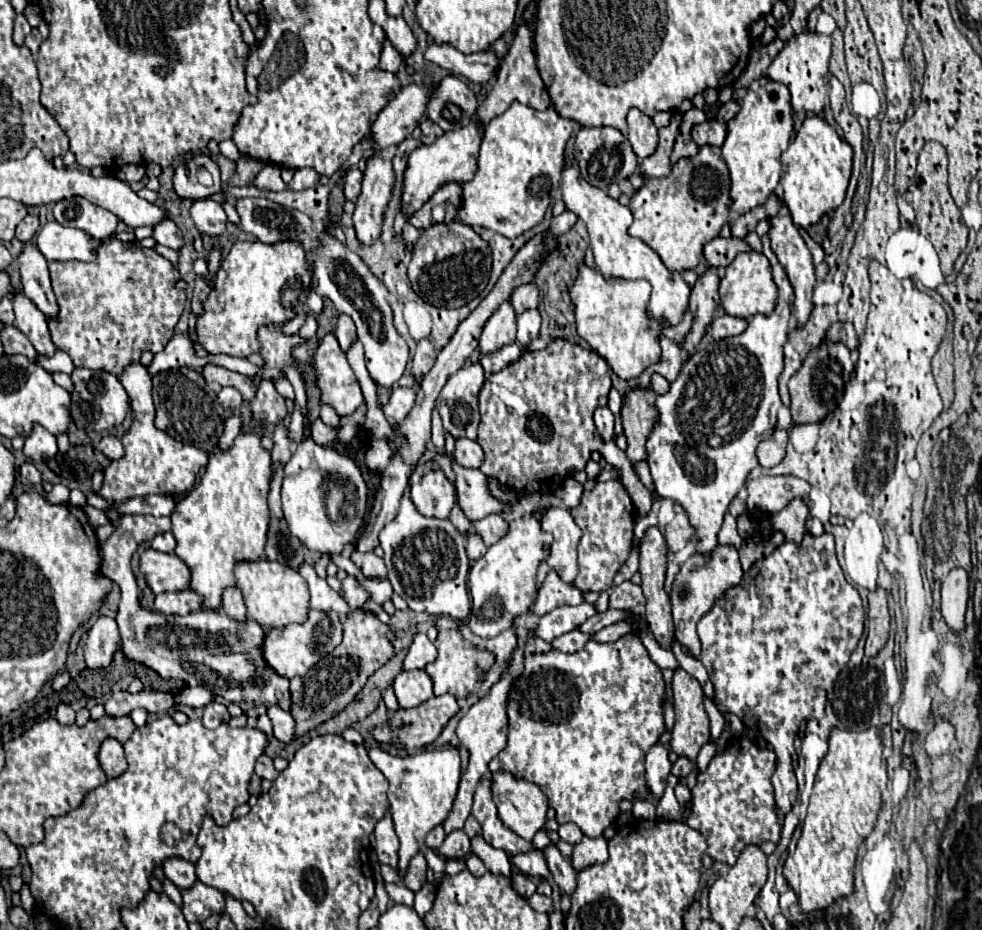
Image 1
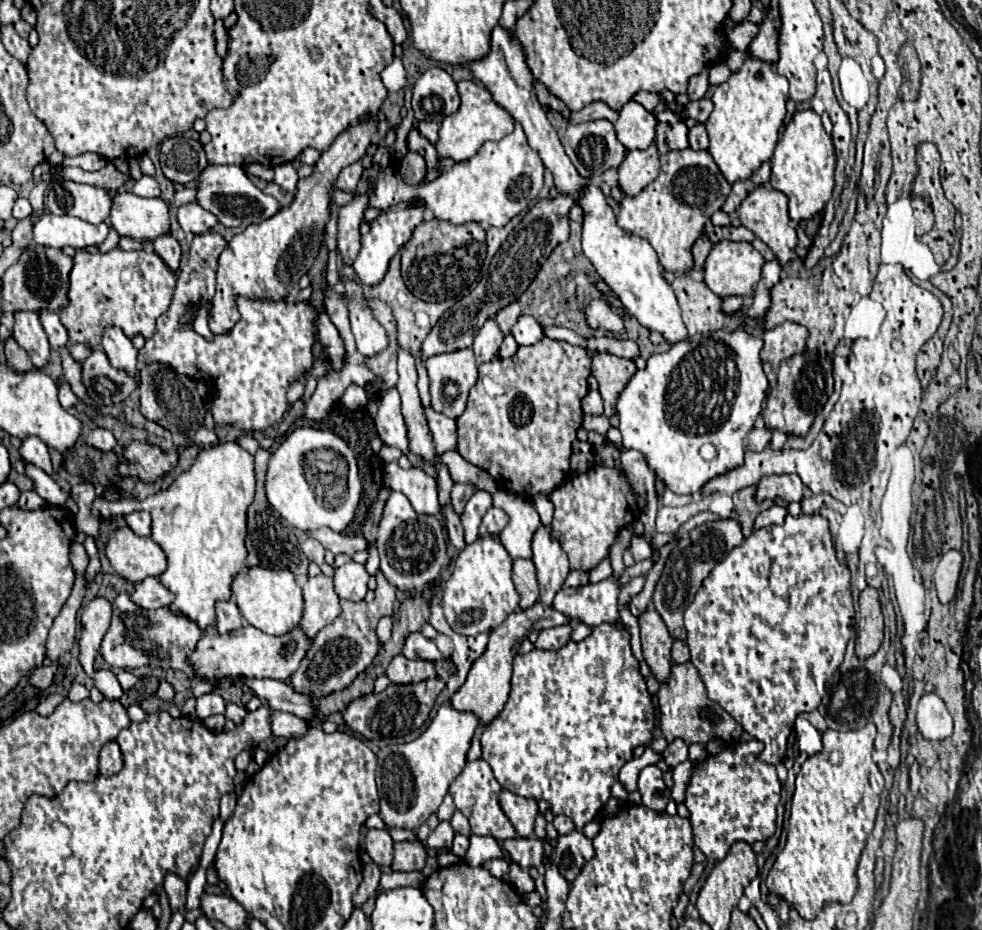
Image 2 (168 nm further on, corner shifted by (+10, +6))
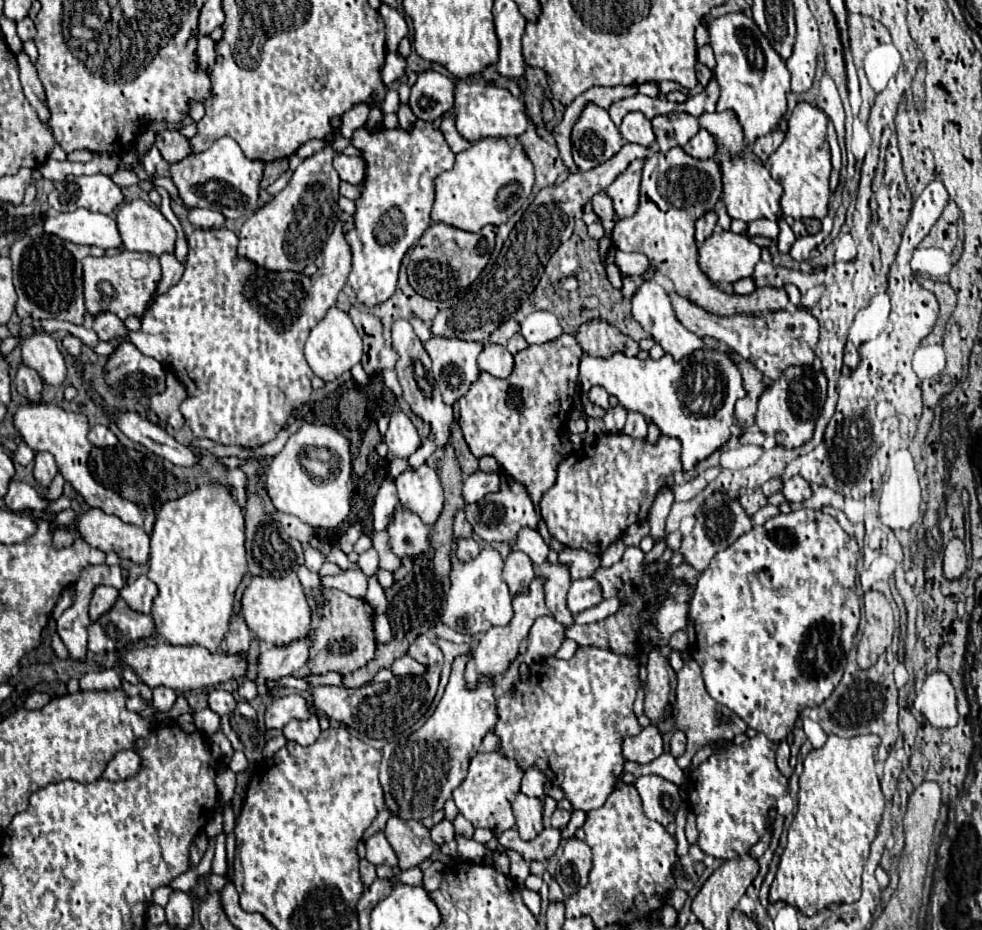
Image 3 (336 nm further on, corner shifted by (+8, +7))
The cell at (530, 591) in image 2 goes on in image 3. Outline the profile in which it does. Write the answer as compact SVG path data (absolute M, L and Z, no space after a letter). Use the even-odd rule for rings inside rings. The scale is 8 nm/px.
M511 551L505 557L505 567L503 567L503 581L509 585L511 595L527 593L533 579L535 573L531 559L521 551Z

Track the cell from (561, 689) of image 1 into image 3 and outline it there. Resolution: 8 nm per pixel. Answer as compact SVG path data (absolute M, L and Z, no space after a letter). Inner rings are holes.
M579 647L575 655L567 661L557 657L547 657L539 663L529 665L527 679L517 681L511 691L505 691L497 697L497 725L493 733L499 737L497 753L513 759L521 771L537 769L551 783L563 787L565 799L571 801L573 811L593 811L603 807L605 799L615 787L617 777L623 773L625 757L623 757L623 739L639 735L643 727L639 725L633 703L639 681L639 665L631 655L619 655L611 649L603 647Z

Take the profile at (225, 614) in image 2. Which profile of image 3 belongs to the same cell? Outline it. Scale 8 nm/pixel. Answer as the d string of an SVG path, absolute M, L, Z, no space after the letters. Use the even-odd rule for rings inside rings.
M239 613L239 615L231 617L231 625L225 635L225 645L227 645L229 653L247 653L249 643L251 643L251 633L247 629L243 615Z

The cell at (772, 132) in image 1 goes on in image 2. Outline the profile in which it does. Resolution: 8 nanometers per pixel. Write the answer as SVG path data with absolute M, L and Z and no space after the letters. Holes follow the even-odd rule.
M745 54L745 62L713 92L713 112L705 122L709 134L709 154L721 168L723 176L733 184L735 180L749 178L765 160L773 156L779 128L785 120L789 82L781 76L771 62L757 60Z

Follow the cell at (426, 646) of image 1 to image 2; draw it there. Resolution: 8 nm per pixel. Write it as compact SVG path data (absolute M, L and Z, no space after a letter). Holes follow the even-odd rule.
M415 632L411 634L407 640L405 640L405 646L403 646L403 656L405 658L411 658L411 660L431 660L431 662L437 662L443 658L443 654L439 652L439 648L435 646L433 640L425 638L421 632Z

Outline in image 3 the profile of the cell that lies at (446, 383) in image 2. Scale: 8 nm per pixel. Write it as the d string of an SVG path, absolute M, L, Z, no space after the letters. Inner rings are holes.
M431 337L425 343L425 349L433 361L433 375L441 397L447 405L453 405L469 391L471 383L479 379L477 355L483 345L461 339Z

